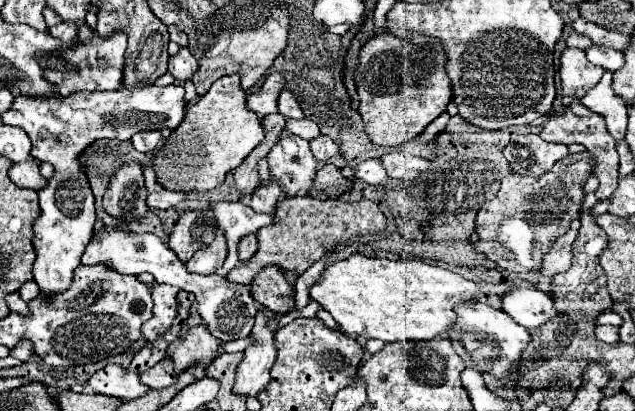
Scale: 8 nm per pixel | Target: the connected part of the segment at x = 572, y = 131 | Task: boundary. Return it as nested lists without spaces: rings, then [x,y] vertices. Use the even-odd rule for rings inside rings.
[[[580,100],[572,102],[560,116],[552,116],[544,126],[540,136],[548,142],[560,142],[560,144],[584,144],[588,152],[592,152],[592,158],[596,162],[592,174],[598,176],[600,186],[596,190],[598,200],[602,198],[610,198],[612,192],[618,188],[618,152],[616,152],[616,140],[610,136],[610,132],[606,130],[606,120],[592,112],[590,108],[586,108]]]

